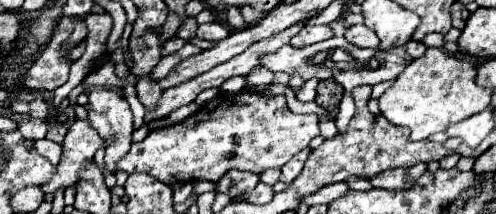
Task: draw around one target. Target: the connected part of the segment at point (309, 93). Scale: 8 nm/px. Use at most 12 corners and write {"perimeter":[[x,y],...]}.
{"perimeter":[[316,78],[308,80],[299,91],[297,99],[313,101],[318,83]]}

